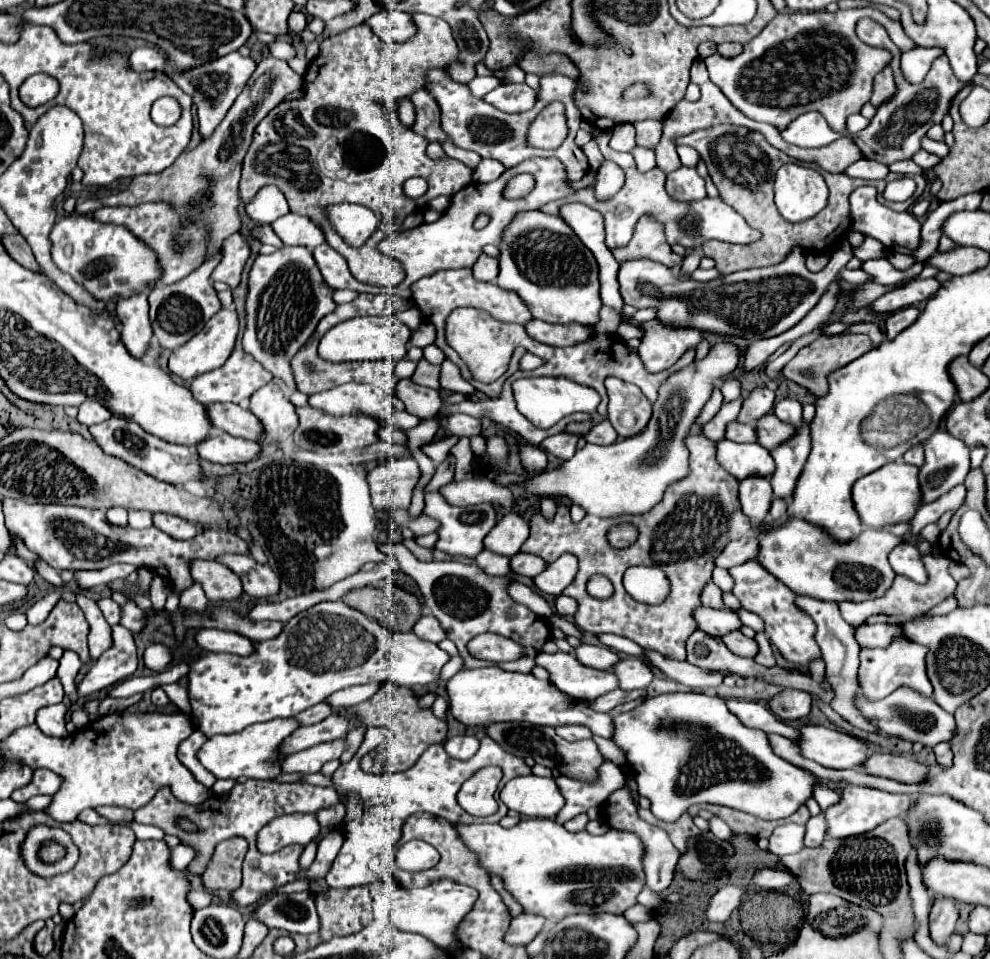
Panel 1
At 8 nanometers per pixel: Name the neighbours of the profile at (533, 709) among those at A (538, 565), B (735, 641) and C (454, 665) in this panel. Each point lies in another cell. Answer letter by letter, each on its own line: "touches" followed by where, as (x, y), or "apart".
A: apart
B: apart
C: touches (453, 675)

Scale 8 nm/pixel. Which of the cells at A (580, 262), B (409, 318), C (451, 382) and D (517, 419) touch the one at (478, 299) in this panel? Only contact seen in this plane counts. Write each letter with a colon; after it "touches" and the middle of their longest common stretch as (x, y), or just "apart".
A: touches (519, 297)
B: touches (420, 311)
C: touches (460, 373)
D: touches (502, 386)

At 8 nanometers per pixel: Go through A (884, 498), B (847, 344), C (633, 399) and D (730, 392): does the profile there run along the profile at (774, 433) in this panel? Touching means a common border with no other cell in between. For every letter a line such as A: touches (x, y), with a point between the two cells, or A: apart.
A: apart
B: apart
C: apart
D: apart

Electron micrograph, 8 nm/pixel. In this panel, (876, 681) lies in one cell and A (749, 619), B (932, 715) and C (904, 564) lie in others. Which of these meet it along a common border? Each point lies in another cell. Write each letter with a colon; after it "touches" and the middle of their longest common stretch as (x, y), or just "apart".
A: apart
B: touches (893, 691)
C: apart

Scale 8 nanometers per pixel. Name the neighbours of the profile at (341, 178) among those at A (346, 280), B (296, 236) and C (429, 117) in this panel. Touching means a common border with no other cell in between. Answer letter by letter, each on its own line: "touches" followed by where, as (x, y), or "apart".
A: touches (349, 269)
B: touches (305, 216)
C: touches (424, 136)

